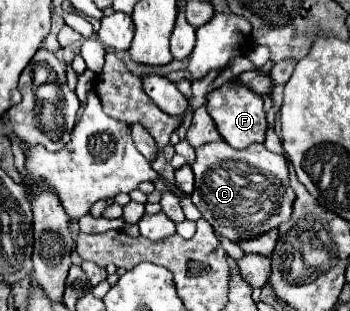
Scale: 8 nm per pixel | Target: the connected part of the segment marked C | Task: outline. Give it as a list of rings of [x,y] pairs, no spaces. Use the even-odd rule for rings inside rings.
[[[225,141],[207,143],[205,147],[197,149],[193,173],[193,205],[201,211],[203,219],[213,225],[213,229],[233,243],[271,231],[291,215],[295,193],[289,187],[287,161],[285,157],[267,151],[263,143],[253,143],[241,151],[233,149]]]

